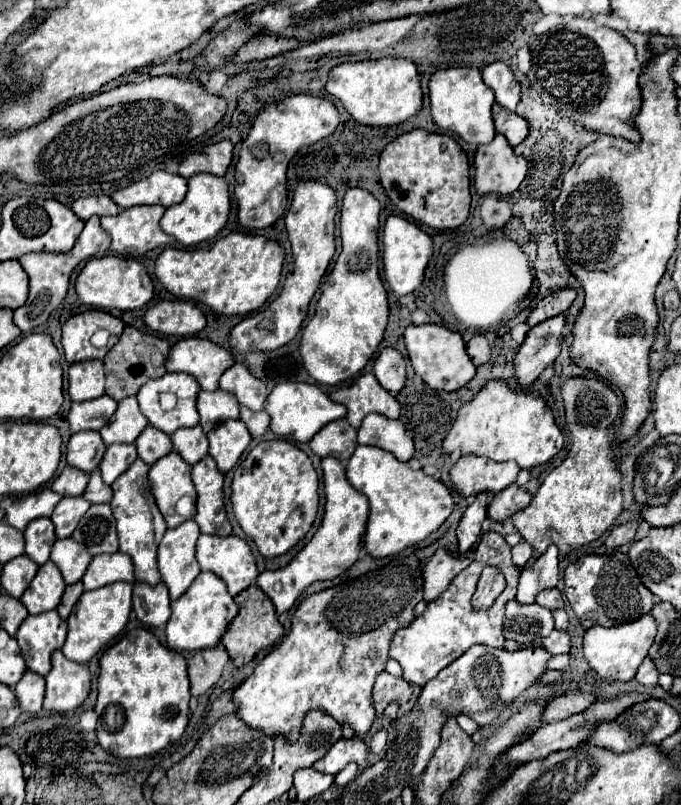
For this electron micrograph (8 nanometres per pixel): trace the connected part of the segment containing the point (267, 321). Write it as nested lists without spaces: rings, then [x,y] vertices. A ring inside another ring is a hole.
[[[303,181],[293,193],[291,207],[285,215],[285,227],[293,251],[293,271],[287,275],[285,285],[275,301],[269,303],[263,311],[245,317],[231,329],[229,343],[237,351],[273,351],[287,345],[301,329],[301,323],[307,317],[309,303],[325,275],[331,257],[335,255],[335,191],[329,185],[317,181]]]

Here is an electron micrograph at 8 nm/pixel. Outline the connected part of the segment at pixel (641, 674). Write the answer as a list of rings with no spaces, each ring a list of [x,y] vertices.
[[[645,657],[641,667],[639,667],[639,671],[637,671],[637,675],[635,675],[635,679],[645,687],[655,687],[657,685],[657,677],[659,677],[659,671],[657,671],[655,663],[649,657]]]

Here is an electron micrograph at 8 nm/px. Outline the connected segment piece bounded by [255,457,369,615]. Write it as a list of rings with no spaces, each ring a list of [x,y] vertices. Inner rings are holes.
[[[325,457],[321,461],[323,467],[323,481],[325,481],[325,517],[313,539],[295,555],[295,559],[277,571],[263,571],[257,577],[257,585],[267,593],[277,607],[277,615],[287,613],[297,597],[315,581],[335,579],[341,573],[345,573],[359,557],[359,551],[363,549],[363,535],[367,527],[369,517],[369,501],[363,493],[351,487],[351,483],[345,477],[345,465],[337,461],[335,457]]]

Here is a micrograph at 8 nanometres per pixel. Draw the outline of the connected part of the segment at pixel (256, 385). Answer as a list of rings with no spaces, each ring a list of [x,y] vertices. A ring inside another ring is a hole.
[[[235,363],[233,367],[229,367],[223,377],[221,377],[221,389],[233,393],[239,399],[239,405],[245,405],[253,411],[261,411],[265,407],[267,401],[267,385],[253,377],[251,371],[243,365],[243,363]]]

